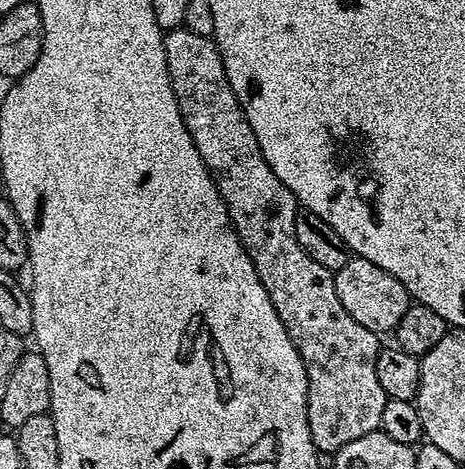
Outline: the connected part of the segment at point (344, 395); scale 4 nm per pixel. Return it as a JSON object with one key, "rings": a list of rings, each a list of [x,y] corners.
{"rings":[[[183,25],[165,32],[162,44],[170,84],[186,131],[192,137],[204,165],[210,170],[226,211],[230,214],[230,221],[234,224],[238,240],[254,262],[256,273],[292,345],[296,345],[304,361],[308,380],[308,427],[315,452],[336,452],[348,445],[348,441],[356,441],[356,437],[364,437],[382,426],[387,397],[384,389],[380,389],[380,380],[376,378],[379,336],[364,329],[364,325],[360,325],[360,321],[356,321],[344,309],[344,305],[340,305],[340,297],[336,297],[334,272],[324,269],[324,265],[319,265],[317,261],[312,261],[312,257],[308,257],[308,253],[300,249],[300,241],[296,241],[296,217],[300,210],[298,198],[288,189],[288,185],[284,185],[284,181],[280,181],[280,177],[276,177],[276,173],[272,173],[268,161],[264,161],[264,153],[260,153],[256,133],[252,133],[252,125],[248,125],[248,117],[228,81],[224,61],[213,38],[194,33]]]}

